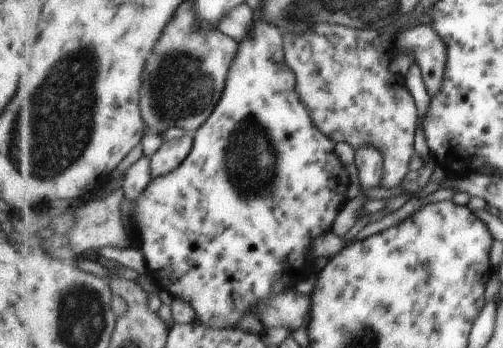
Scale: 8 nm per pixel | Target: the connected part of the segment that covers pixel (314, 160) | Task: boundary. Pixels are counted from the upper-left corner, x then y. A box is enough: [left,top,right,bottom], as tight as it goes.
[134,21,351,328]

